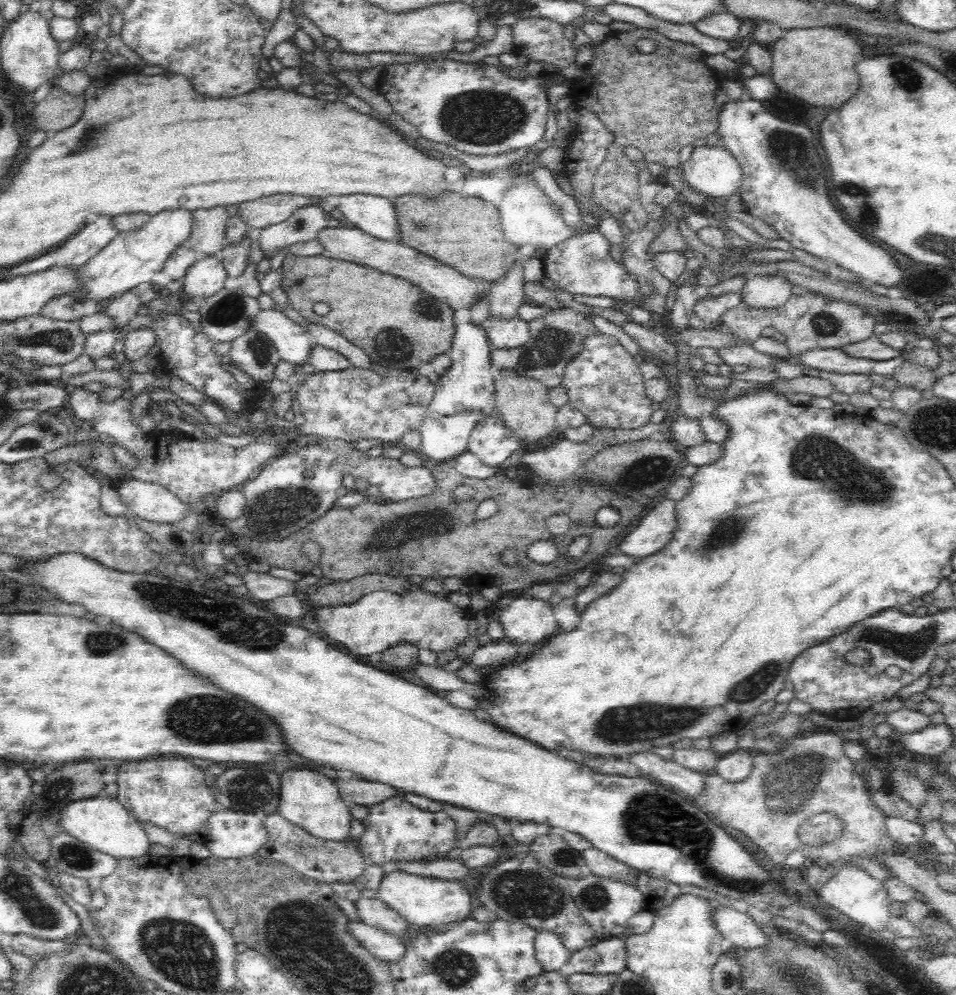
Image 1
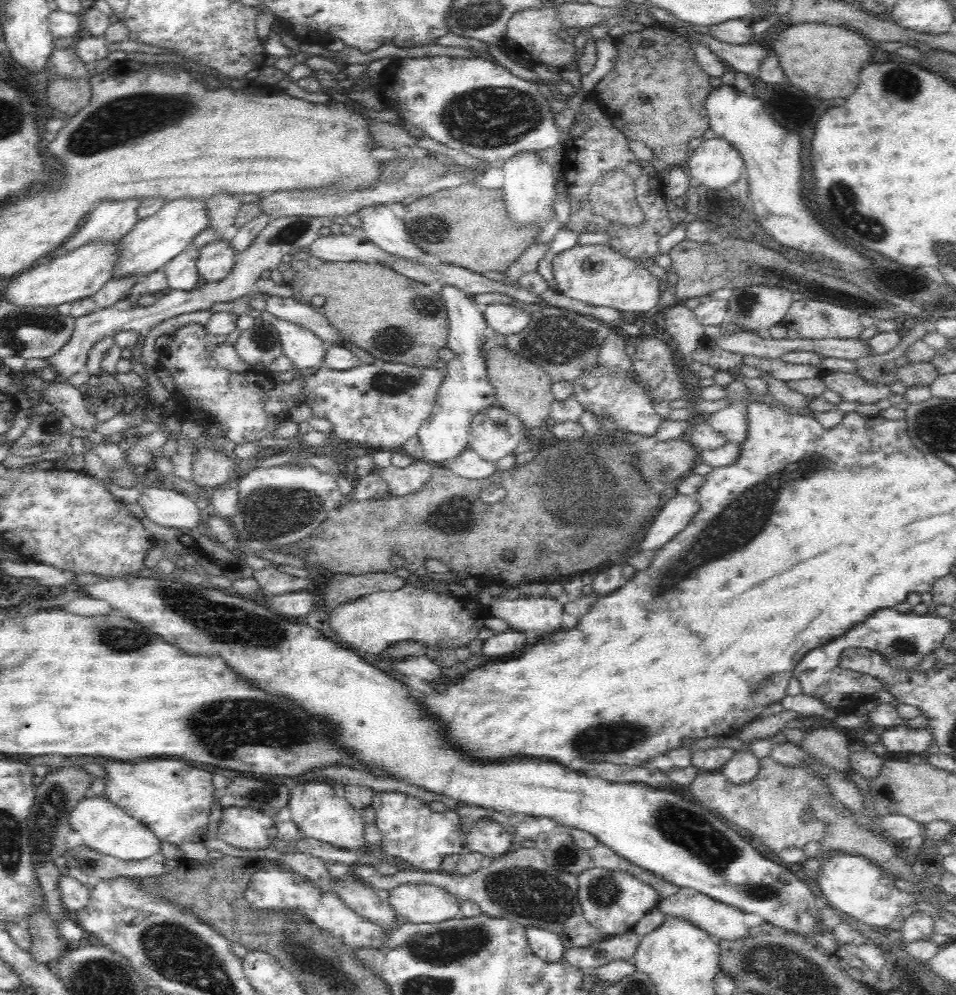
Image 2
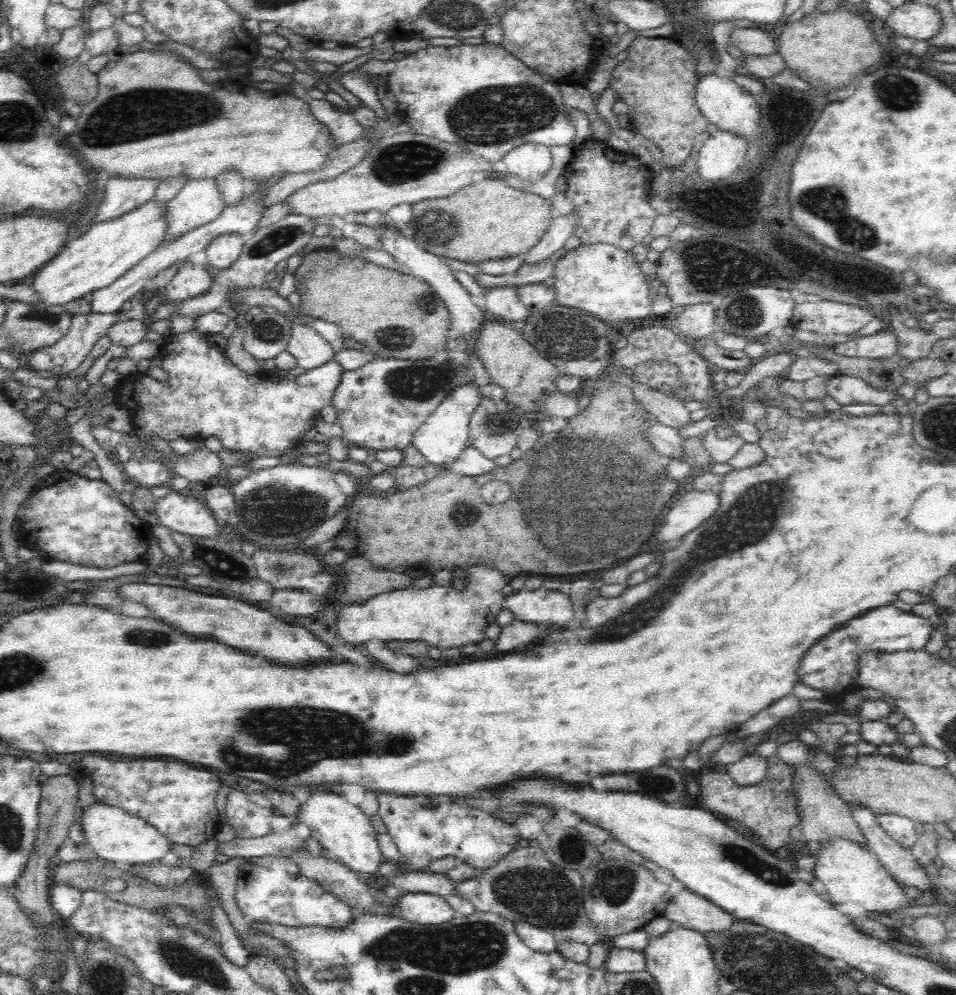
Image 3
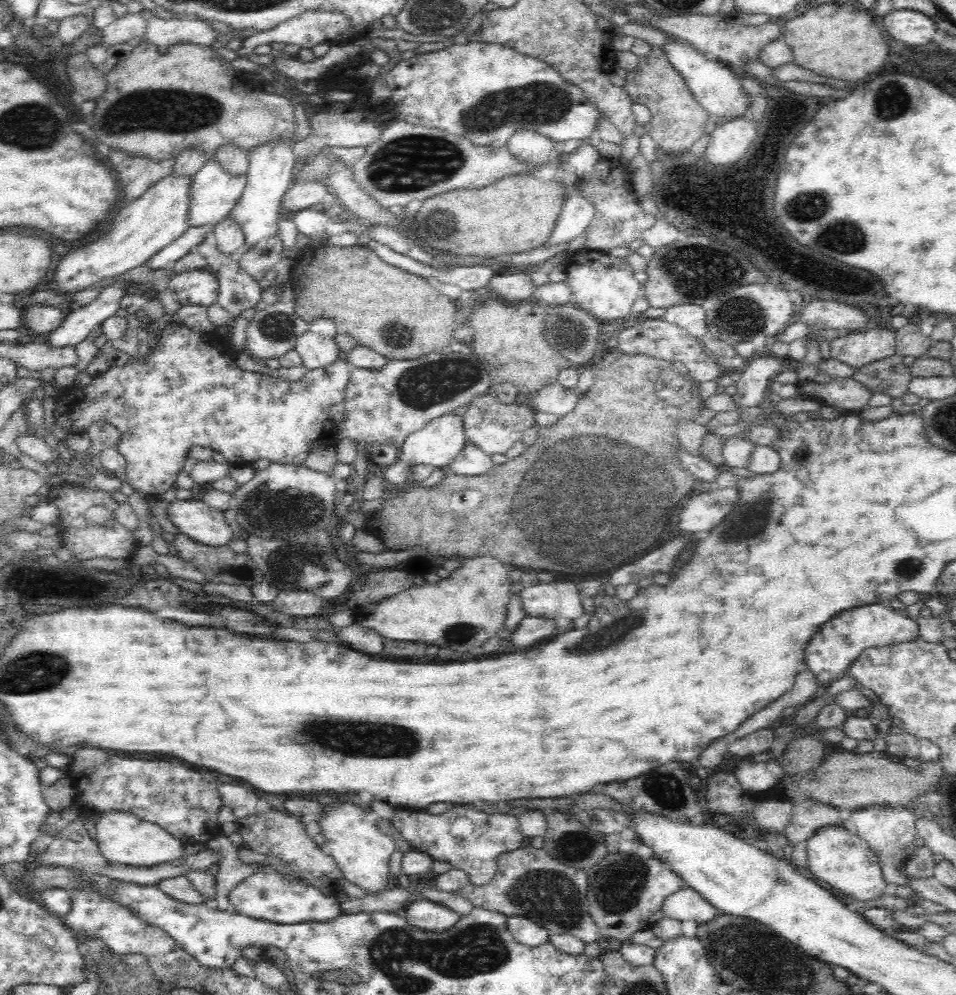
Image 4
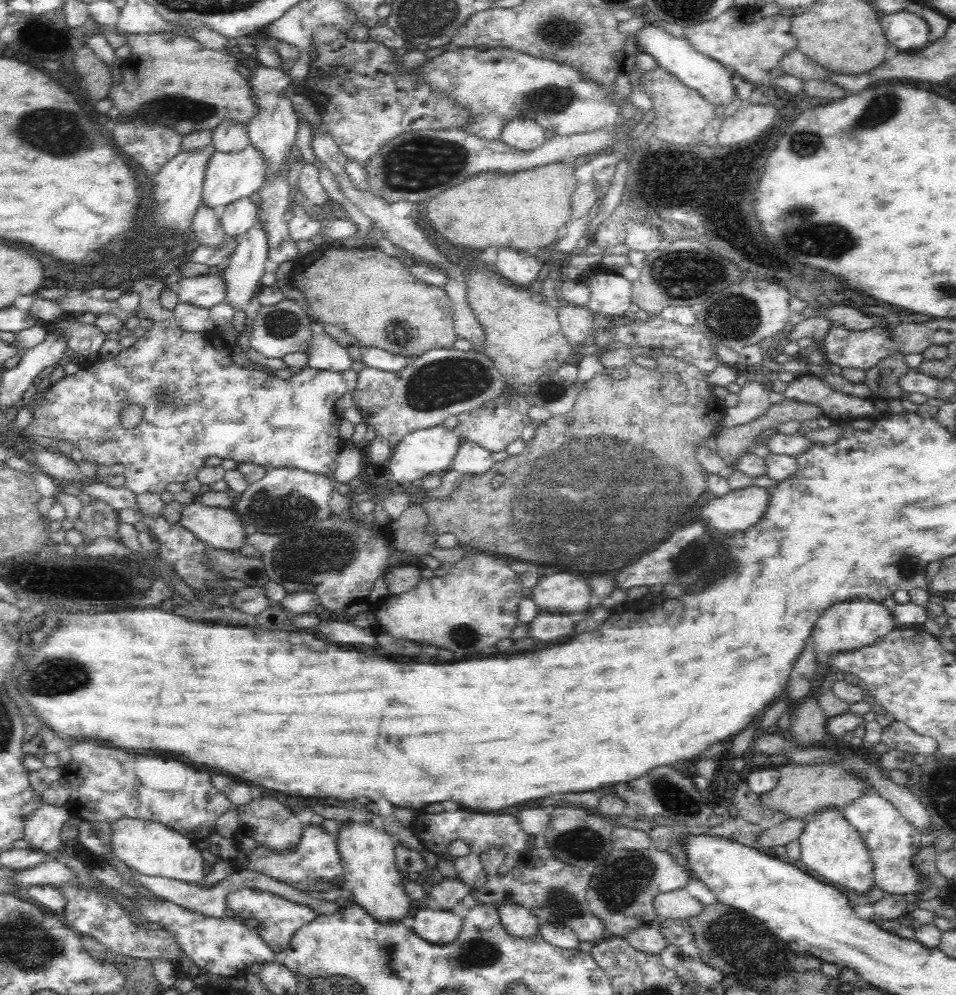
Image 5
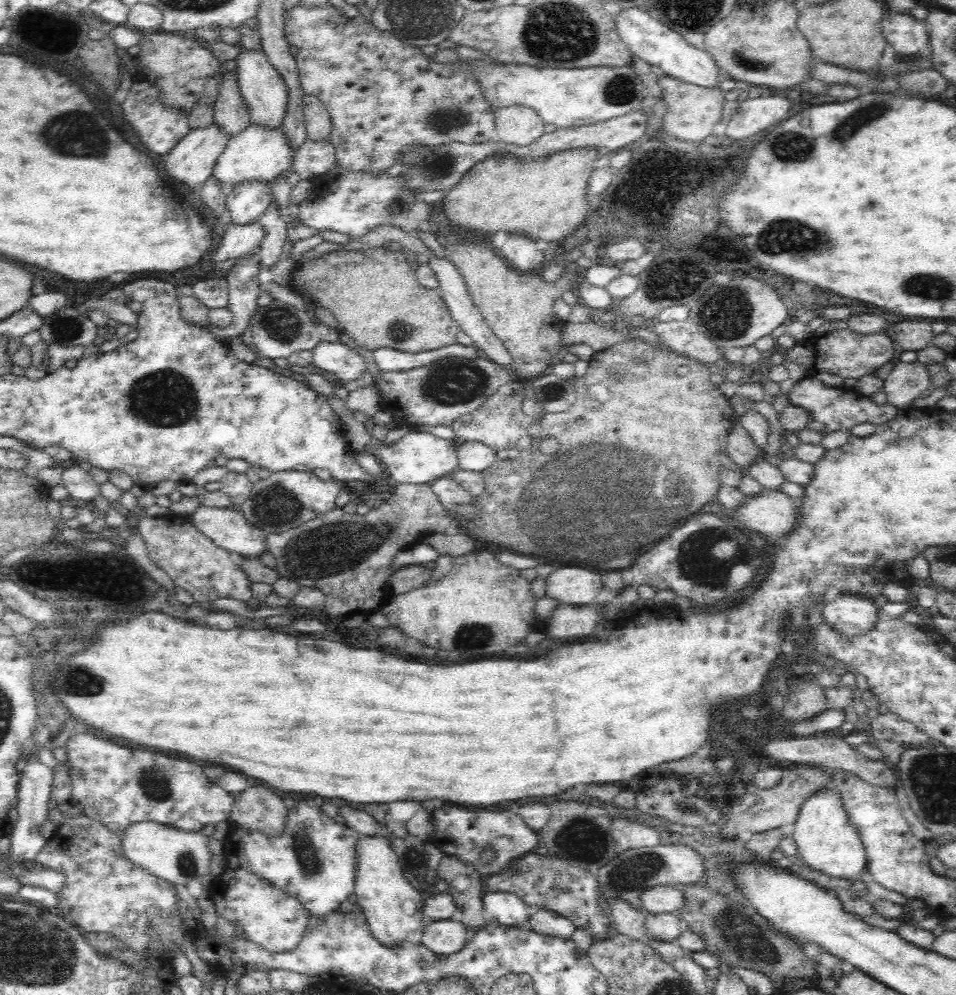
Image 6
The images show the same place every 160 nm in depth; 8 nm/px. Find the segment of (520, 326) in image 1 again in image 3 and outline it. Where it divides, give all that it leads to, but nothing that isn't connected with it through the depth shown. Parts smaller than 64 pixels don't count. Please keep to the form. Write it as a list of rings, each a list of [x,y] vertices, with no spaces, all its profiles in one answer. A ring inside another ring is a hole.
[[[496,288],[485,294],[485,312],[503,323],[525,321],[531,312],[522,304],[513,288]]]

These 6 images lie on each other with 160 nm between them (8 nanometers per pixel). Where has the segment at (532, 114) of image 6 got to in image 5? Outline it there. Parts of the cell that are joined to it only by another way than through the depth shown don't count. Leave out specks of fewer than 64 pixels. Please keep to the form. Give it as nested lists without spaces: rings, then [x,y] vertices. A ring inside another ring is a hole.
[[[513,118],[504,127],[500,139],[508,144],[508,146],[512,146],[512,148],[522,152],[530,152],[544,144],[544,141],[547,139],[544,136],[544,131],[532,119]]]

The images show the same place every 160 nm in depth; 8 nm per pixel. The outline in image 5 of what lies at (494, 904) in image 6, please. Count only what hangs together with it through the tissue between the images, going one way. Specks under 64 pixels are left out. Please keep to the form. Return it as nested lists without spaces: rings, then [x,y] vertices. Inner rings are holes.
[[[512,902],[504,903],[498,910],[501,925],[516,938],[530,938],[539,934],[539,922],[530,910]]]

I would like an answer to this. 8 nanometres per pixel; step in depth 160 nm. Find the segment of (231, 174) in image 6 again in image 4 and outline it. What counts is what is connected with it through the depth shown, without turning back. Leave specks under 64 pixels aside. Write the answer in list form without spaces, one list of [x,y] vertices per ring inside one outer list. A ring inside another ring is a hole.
[[[208,161],[204,166],[190,177],[190,190],[188,190],[187,222],[190,227],[216,225],[227,218],[235,208],[242,190],[246,184],[246,175],[232,176],[224,171],[219,162]]]

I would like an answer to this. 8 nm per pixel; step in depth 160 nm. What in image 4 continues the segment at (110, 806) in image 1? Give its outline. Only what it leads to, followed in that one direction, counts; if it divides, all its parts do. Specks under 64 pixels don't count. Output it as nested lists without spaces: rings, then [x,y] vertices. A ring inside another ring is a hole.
[[[116,810],[103,812],[94,822],[96,825],[94,840],[102,856],[113,865],[158,866],[183,855],[185,845],[180,839],[172,837],[162,827],[143,822],[132,813]]]

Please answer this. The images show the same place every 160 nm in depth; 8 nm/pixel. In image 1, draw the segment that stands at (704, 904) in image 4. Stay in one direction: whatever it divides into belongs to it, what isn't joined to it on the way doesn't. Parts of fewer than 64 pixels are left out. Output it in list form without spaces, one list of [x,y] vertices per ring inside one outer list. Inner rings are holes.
[[[719,905],[713,917],[726,945],[754,950],[763,949],[769,943],[764,929],[761,929],[746,912]]]

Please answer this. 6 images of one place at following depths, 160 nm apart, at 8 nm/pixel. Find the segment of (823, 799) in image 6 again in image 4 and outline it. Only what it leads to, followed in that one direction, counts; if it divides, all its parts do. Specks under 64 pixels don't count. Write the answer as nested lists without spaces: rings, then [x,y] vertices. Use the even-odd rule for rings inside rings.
[[[828,826],[814,833],[814,836],[807,840],[807,855],[808,870],[814,874],[818,884],[830,890],[836,888],[842,894],[862,902],[884,896],[887,882],[884,880],[878,855],[864,839],[850,834],[843,826]]]

